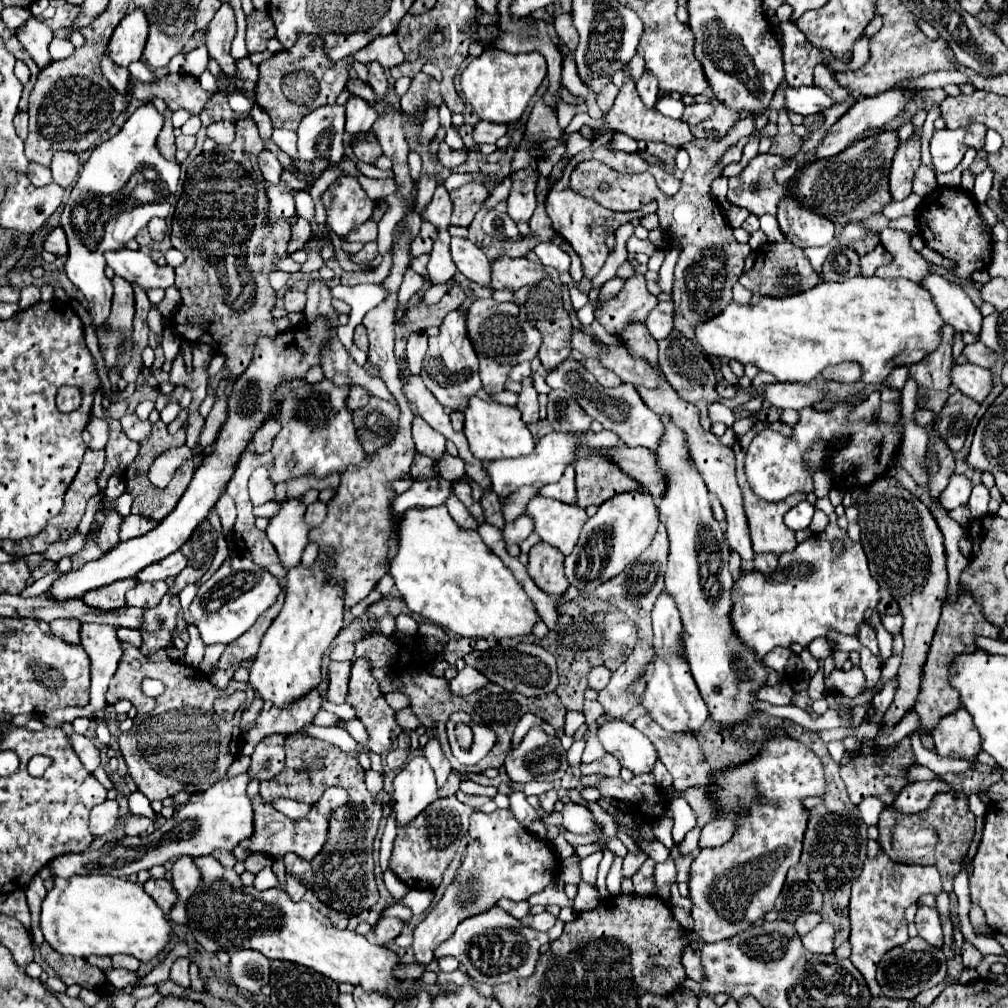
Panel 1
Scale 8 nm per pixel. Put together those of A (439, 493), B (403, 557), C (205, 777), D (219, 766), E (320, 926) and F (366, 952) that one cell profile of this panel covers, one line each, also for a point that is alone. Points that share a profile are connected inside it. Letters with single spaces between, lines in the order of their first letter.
A
B
C D
E F

